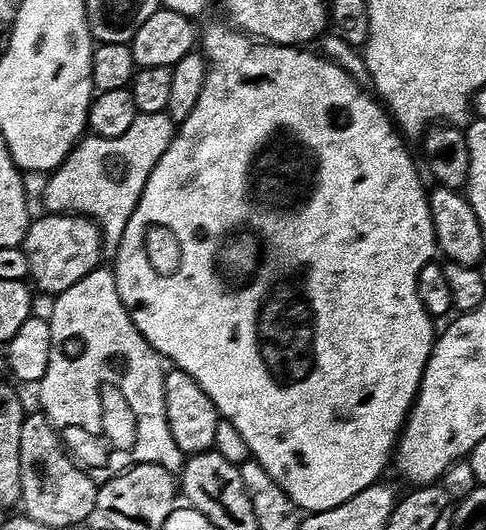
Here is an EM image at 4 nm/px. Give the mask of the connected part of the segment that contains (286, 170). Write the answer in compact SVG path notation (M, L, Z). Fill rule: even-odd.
M223 23L223 25L210 25L210 26L208 26L208 27L207 27L207 29L206 29L206 34L204 34L204 35L203 35L203 37L202 37L202 34L201 34L201 37L200 37L200 49L201 49L201 52L202 52L202 53L203 53L203 54L204 54L204 56L205 56L205 59L206 59L206 67L207 67L207 71L206 71L206 78L205 78L205 79L204 79L204 87L200 87L200 99L196 99L196 107L192 107L192 115L188 115L188 119L184 119L184 120L183 120L183 121L181 121L181 122L180 122L180 124L179 124L179 125L178 125L178 126L177 126L177 129L176 129L176 132L175 132L175 134L174 134L174 138L173 138L173 139L172 139L172 143L171 143L171 144L170 144L170 146L169 146L169 147L168 147L168 151L164 151L164 155L160 155L160 163L156 163L156 167L152 167L152 175L148 175L148 183L144 183L144 191L143 191L143 192L142 192L142 194L141 194L141 195L140 195L140 199L139 199L139 200L138 200L138 202L137 202L137 203L136 203L136 211L132 211L132 219L128 219L128 227L124 227L124 235L123 235L123 236L122 236L122 238L121 238L121 239L120 239L120 243L119 243L119 244L118 244L118 251L117 251L117 254L116 254L116 256L115 256L115 257L114 257L114 258L113 258L113 261L114 261L114 260L115 260L115 261L114 261L114 262L112 262L112 268L113 268L113 270L114 270L114 278L115 278L115 279L116 279L116 287L117 287L117 288L118 288L118 294L119 294L119 295L120 295L120 299L121 299L121 300L122 300L122 302L123 302L123 303L124 303L124 307L125 307L125 308L126 308L126 310L127 310L127 311L128 311L128 315L129 315L129 316L130 316L130 318L131 318L131 319L132 319L132 323L133 323L133 324L134 324L134 326L136 326L136 328L138 328L138 329L139 329L139 331L141 331L141 332L142 332L142 339L143 339L143 342L145 342L145 344L146 344L146 345L147 345L147 346L149 346L149 348L150 348L150 345L151 345L151 347L152 347L152 348L154 348L154 349L155 349L155 351L156 351L156 352L158 352L158 353L163 353L163 355L164 355L164 356L166 356L166 357L167 357L167 359L168 359L168 360L170 360L170 361L171 361L171 362L170 362L170 363L169 363L169 364L170 364L170 365L171 365L171 366L174 366L174 367L177 367L177 368L180 368L180 369L182 369L182 370L183 370L183 371L185 371L185 373L187 373L187 374L188 374L188 375L192 375L192 379L196 379L196 383L200 383L200 387L204 387L204 391L205 391L205 392L206 392L206 393L207 393L207 395L208 395L208 396L210 396L210 398L211 398L211 399L212 399L212 403L213 403L213 404L214 404L214 405L215 405L215 406L216 406L216 407L217 407L217 408L218 408L218 411L219 411L219 414L221 414L221 416L222 416L222 417L223 417L223 418L225 418L225 420L228 420L228 421L230 421L230 422L231 422L231 423L232 423L232 427L236 427L236 431L240 431L240 435L244 435L244 443L248 443L248 447L249 447L249 448L250 448L250 452L251 452L251 454L252 454L252 457L253 457L253 460L255 460L255 461L258 461L258 462L259 462L259 463L260 463L260 467L264 467L264 471L268 471L268 475L272 475L272 479L276 479L276 483L277 483L277 484L278 484L278 485L279 485L279 486L280 486L280 487L284 487L284 491L285 491L285 492L286 492L286 494L287 494L287 495L289 495L289 497L291 497L291 499L293 499L293 500L294 500L294 501L295 501L295 502L296 502L296 504L298 504L298 507L299 507L299 509L301 509L301 510L303 510L303 511L305 511L305 512L306 512L306 513L319 513L319 512L320 512L320 511L328 511L328 507L340 507L340 503L344 503L344 502L345 502L345 501L347 501L347 500L348 500L348 499L352 499L352 495L356 495L356 494L357 494L357 493L359 493L359 492L360 492L360 491L364 491L364 490L365 490L365 489L366 489L366 488L368 488L368 486L369 486L369 485L373 485L373 484L375 484L375 482L377 482L377 481L378 481L378 480L379 480L379 478L381 478L381 477L378 477L378 476L380 476L380 475L381 475L381 473L382 473L382 472L384 472L384 471L385 471L385 469L386 469L386 465L387 465L387 469L388 469L388 466L389 466L389 465L390 465L390 464L391 464L391 461L392 461L392 454L393 454L393 452L394 452L394 446L395 446L395 445L397 445L397 444L398 444L398 435L399 435L399 433L401 433L401 431L402 431L402 427L403 427L403 425L405 425L405 423L406 423L406 417L407 417L407 415L409 415L409 413L410 413L410 408L411 408L411 407L413 407L413 406L414 406L414 396L416 396L416 395L417 395L417 393L418 393L418 388L419 388L419 387L420 387L420 379L421 379L421 378L422 378L422 376L423 376L423 375L424 375L424 367L425 367L425 366L426 366L426 364L427 364L427 363L428 363L428 355L429 355L429 354L430 354L430 352L431 352L431 351L432 351L432 347L433 347L433 346L434 346L434 338L435 338L435 336L436 336L436 328L435 328L435 329L434 329L434 325L435 325L435 322L434 322L434 321L433 321L433 320L432 320L432 318L431 318L431 316L430 316L430 314L429 314L429 313L427 313L427 312L426 312L426 308L425 308L425 307L424 307L424 303L420 303L420 295L419 295L419 294L418 294L418 292L417 292L417 291L416 291L416 279L417 279L417 278L418 278L418 276L419 276L419 275L420 275L420 267L424 267L424 266L425 266L425 265L427 265L427 263L428 263L428 262L430 262L430 260L431 260L431 259L432 259L432 258L433 258L433 257L434 257L434 256L435 256L435 253L436 253L436 242L435 242L435 240L434 240L434 228L433 228L433 227L432 227L432 215L431 215L431 214L430 214L430 198L429 198L429 196L428 196L428 189L427 189L427 186L426 186L426 185L425 185L425 184L423 184L423 183L422 183L422 182L421 182L421 181L420 181L420 179L419 179L419 178L418 178L418 165L417 165L417 164L416 164L416 161L413 161L413 159L412 159L412 158L410 158L410 153L409 153L409 151L408 151L408 150L406 150L406 145L405 145L405 143L406 143L406 144L407 144L407 142L406 142L406 141L405 141L405 140L404 140L404 137L403 137L403 134L402 134L402 133L401 133L401 132L399 132L399 130L398 130L398 129L397 129L397 128L395 128L395 126L394 126L394 125L393 125L393 124L392 124L392 118L391 118L391 116L390 116L390 114L389 114L389 112L387 112L387 110L386 110L386 109L385 109L385 108L383 108L383 106L382 106L382 105L381 105L381 104L379 104L379 102L378 102L378 101L377 101L377 100L375 100L375 98L374 98L374 97L373 97L373 96L371 96L371 94L370 94L370 93L369 93L369 92L367 92L367 93L368 93L368 94L366 94L366 93L365 93L365 91L366 91L366 89L365 89L365 88L363 88L363 86L362 86L362 85L361 85L361 84L358 84L358 82L356 82L356 81L355 81L355 80L354 80L354 78L353 78L353 77L350 77L350 76L349 76L349 74L347 74L347 73L346 73L346 72L345 72L345 70L343 70L343 69L342 69L342 68L341 68L341 66L339 66L339 65L338 65L338 64L337 64L337 62L335 62L335 61L333 61L333 60L329 60L329 59L327 59L327 58L326 58L326 57L325 57L325 56L322 56L322 55L319 55L319 54L318 54L318 53L317 53L317 55L318 55L318 57L317 57L317 55L316 55L316 54L314 54L314 53L309 53L309 52L310 52L310 51L311 51L311 50L310 50L310 49L309 49L309 48L306 48L306 47L295 47L295 46L293 46L293 45L271 45L271 44L269 44L269 43L255 43L255 42L254 42L254 41L253 41L253 40L251 40L251 38L250 38L250 37L249 37L249 36L247 36L247 34L245 34L245 33L243 33L243 32L241 32L241 31L239 31L239 30L237 30L237 29L235 29L235 28L233 28L233 27L231 27L231 26L230 26L230 25L229 25L229 24L226 24L226 23Z

